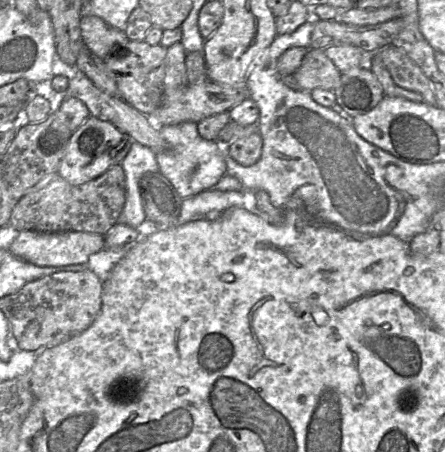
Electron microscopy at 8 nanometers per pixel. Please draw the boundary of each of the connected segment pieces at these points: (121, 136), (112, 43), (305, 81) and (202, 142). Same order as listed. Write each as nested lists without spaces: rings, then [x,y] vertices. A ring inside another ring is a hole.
[[[90,115],[71,135],[57,174],[72,185],[80,185],[122,162],[133,140],[113,123]]]
[[[83,15],[80,30],[84,45],[100,59],[119,51],[129,41],[123,30],[111,27],[98,16]]]
[[[310,48],[293,75],[301,91],[311,92],[316,88],[333,91],[339,84],[341,72],[324,50]]]
[[[196,122],[163,125],[159,126],[159,131],[165,142],[165,148],[156,153],[159,171],[171,182],[182,198],[212,189],[227,173],[225,146],[202,138]]]

